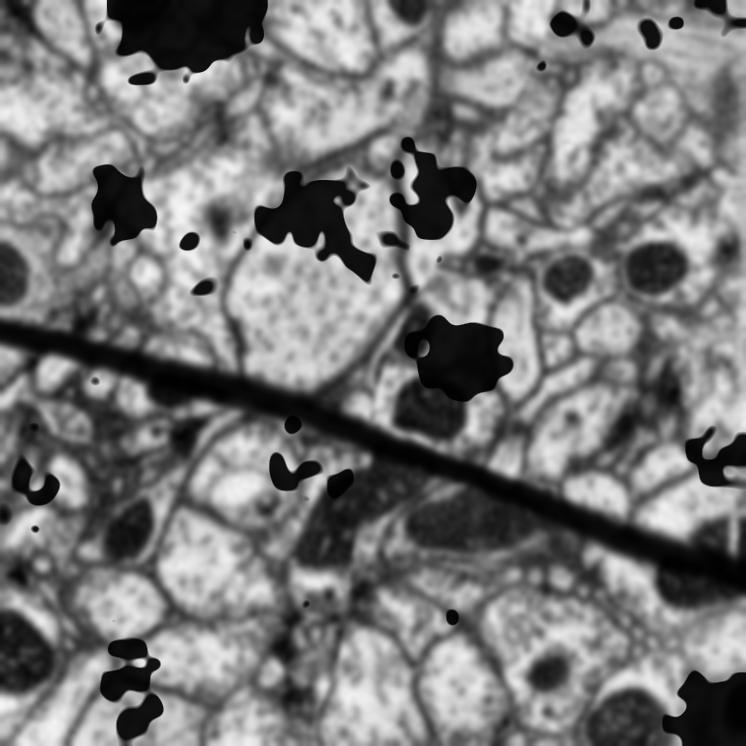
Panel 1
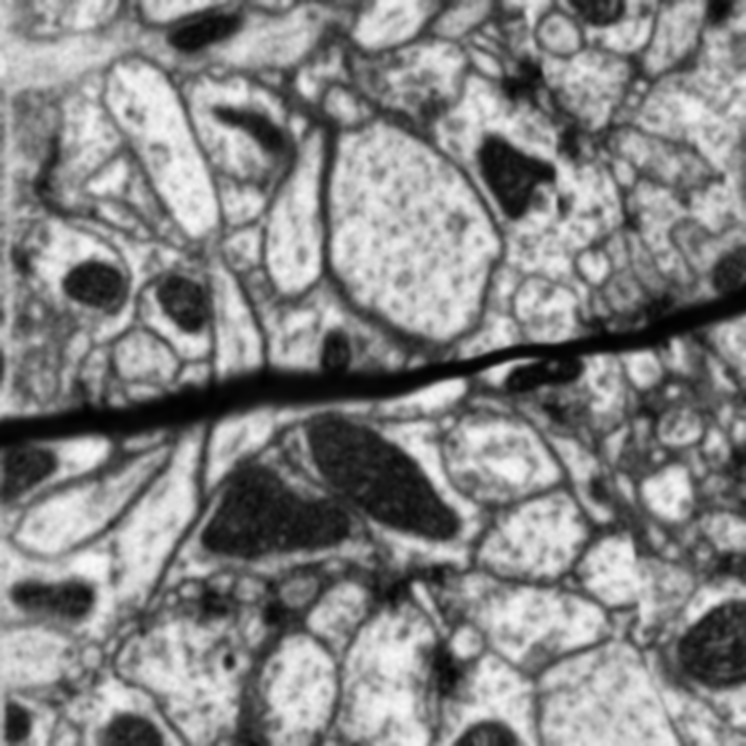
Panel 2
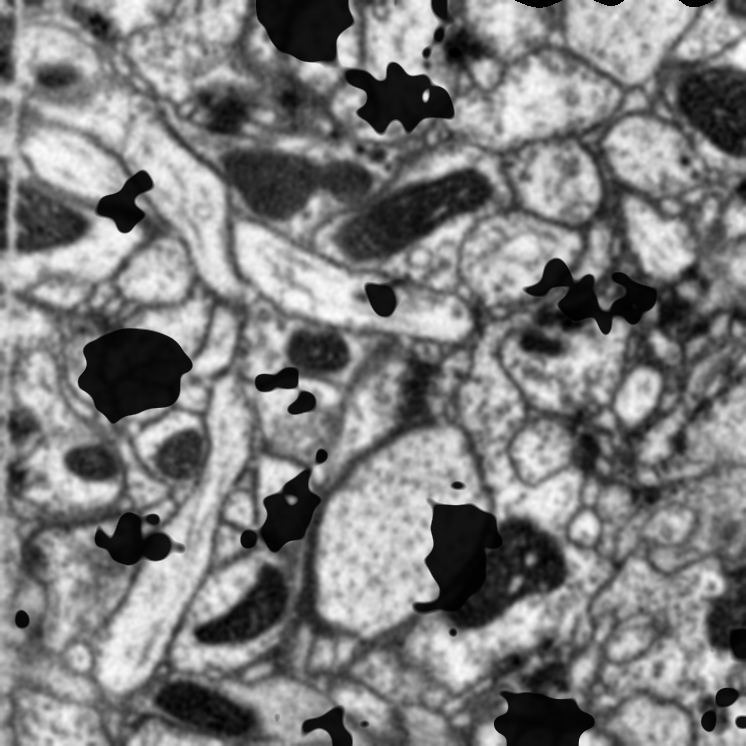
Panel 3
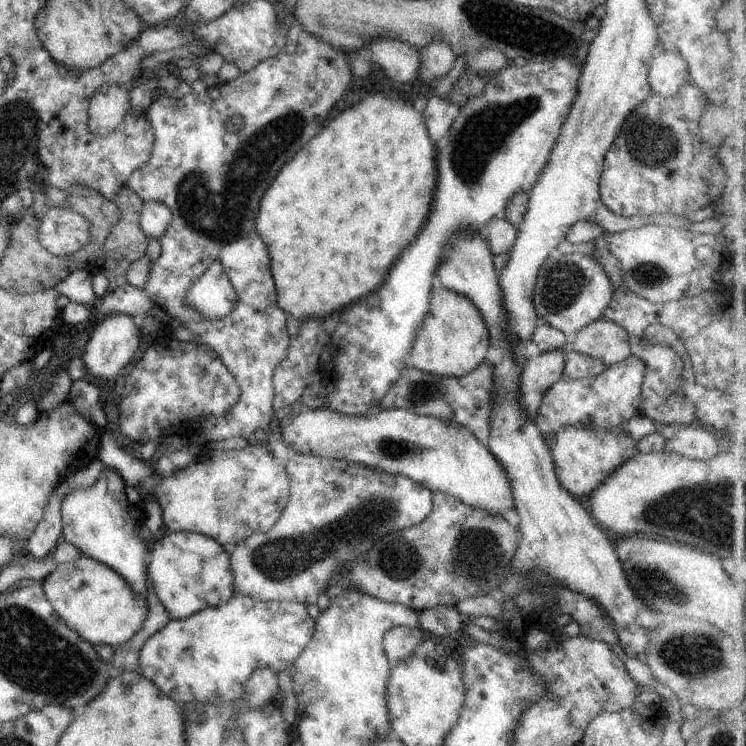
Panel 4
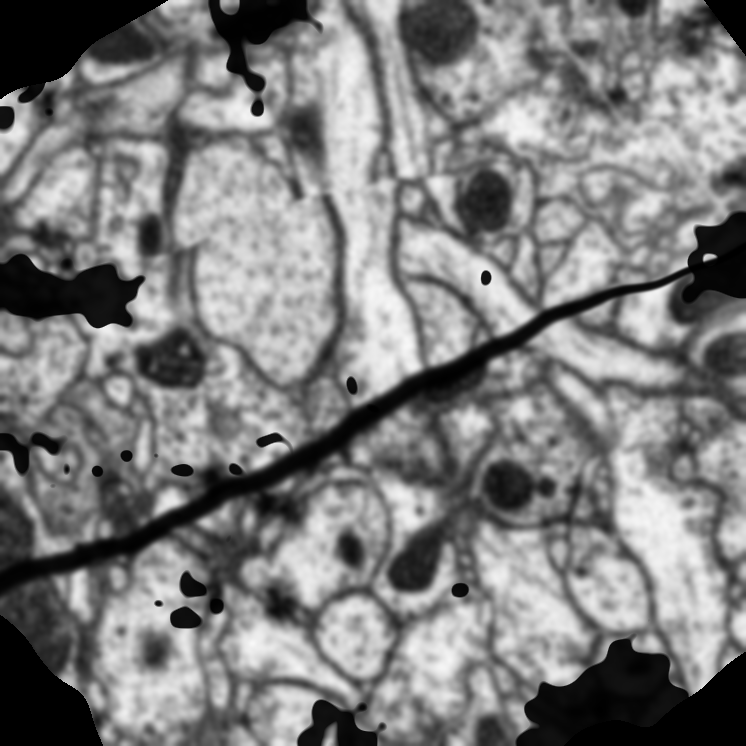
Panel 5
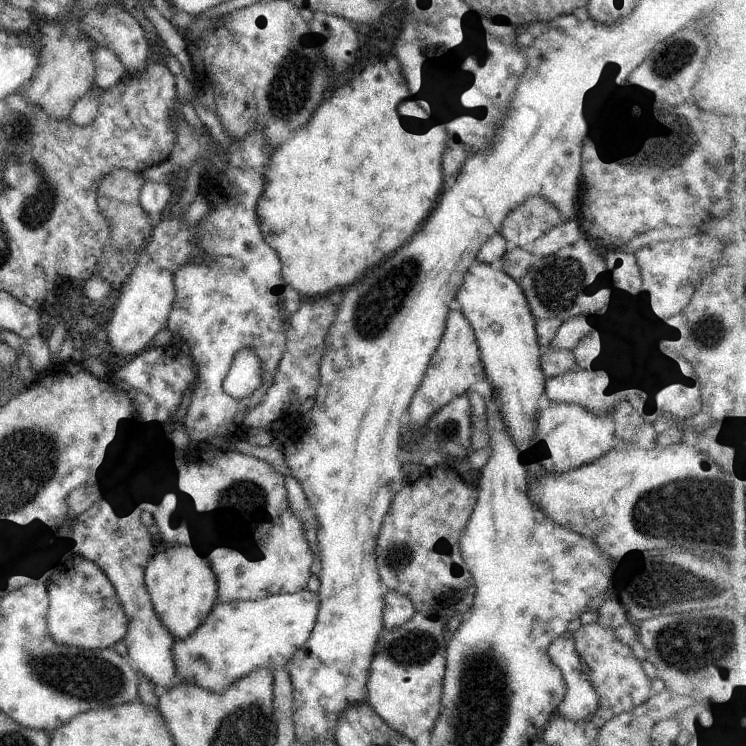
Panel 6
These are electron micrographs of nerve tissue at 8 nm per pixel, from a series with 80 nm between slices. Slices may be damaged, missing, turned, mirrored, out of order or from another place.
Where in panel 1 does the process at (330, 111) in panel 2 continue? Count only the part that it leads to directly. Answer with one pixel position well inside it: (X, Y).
(383, 151)

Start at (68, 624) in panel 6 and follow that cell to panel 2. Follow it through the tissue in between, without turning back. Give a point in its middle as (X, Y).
(646, 593)

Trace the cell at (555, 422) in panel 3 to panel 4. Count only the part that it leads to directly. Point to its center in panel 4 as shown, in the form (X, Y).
(212, 296)

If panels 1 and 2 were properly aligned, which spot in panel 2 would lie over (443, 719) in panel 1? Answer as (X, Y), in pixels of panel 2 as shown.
(307, 725)

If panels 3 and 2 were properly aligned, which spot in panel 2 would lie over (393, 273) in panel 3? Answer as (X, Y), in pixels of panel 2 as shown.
(379, 423)

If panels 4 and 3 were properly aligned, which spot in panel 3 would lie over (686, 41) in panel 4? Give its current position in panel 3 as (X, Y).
(50, 695)

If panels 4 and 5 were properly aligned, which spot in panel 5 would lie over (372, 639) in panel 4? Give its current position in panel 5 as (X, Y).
(540, 570)

